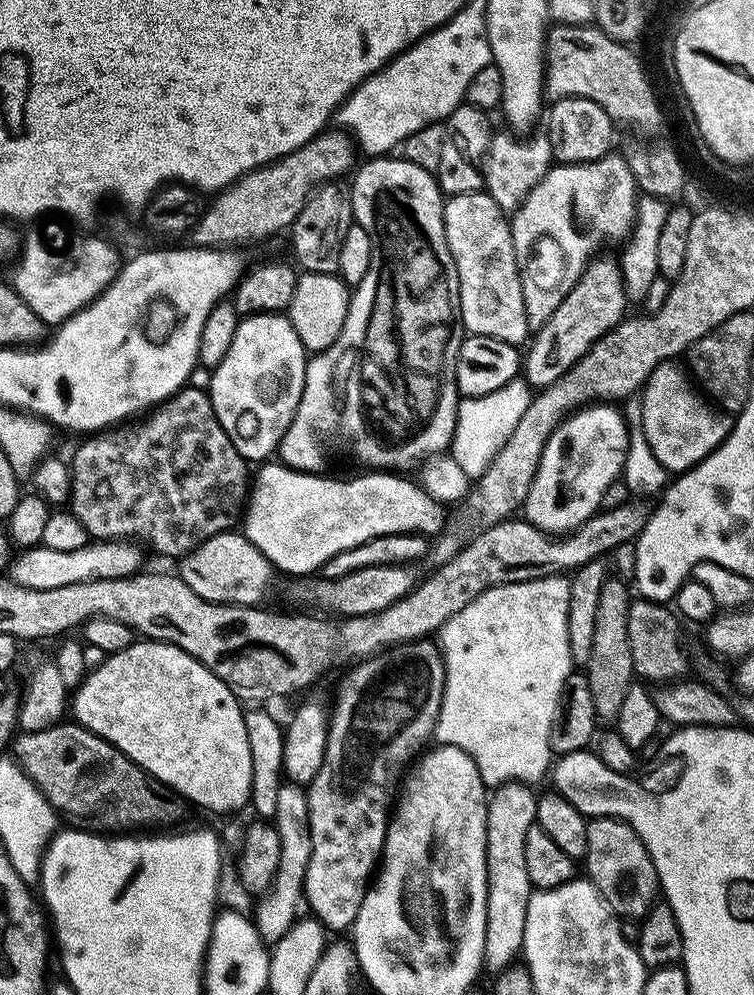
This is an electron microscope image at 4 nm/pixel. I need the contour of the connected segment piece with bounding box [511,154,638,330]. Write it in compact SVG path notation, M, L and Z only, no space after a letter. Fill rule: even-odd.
M609 154L594 164L557 165L548 176L524 199L524 205L511 221L516 247L516 262L520 267L522 294L528 311L528 327L539 330L550 322L552 312L574 290L580 276L591 263L594 250L602 244L627 241L633 233L637 216L638 189L627 160L620 154Z

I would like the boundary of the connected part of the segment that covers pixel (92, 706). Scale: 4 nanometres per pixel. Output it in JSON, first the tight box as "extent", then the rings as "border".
{"extent":[74,642,254,812],"border":[[[135,642],[128,649],[109,655],[104,664],[95,669],[80,685],[74,696],[74,712],[75,708],[75,723],[87,728],[95,736],[101,736],[106,742],[110,742],[123,756],[133,760],[143,772],[147,772],[149,776],[153,776],[155,780],[183,796],[189,805],[197,804],[198,807],[205,808],[208,812],[240,812],[251,805],[254,758],[250,758],[250,734],[246,734],[246,722],[244,721],[246,712],[242,707],[242,701],[232,693],[230,686],[226,686],[226,682],[222,682],[222,678],[218,678],[209,668],[202,666],[202,662],[198,662],[193,656],[186,654],[173,644]]]}

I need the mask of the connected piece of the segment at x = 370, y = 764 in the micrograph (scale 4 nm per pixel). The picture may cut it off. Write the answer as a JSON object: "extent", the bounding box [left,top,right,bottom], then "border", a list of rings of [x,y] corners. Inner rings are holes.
{"extent":[304,646,448,934],"border":[[[401,646],[369,659],[367,662],[357,663],[353,667],[357,668],[345,678],[344,685],[340,688],[340,701],[336,704],[336,712],[334,708],[330,716],[326,762],[322,762],[322,770],[318,774],[318,778],[314,778],[314,782],[307,789],[308,805],[310,806],[310,834],[314,838],[314,854],[310,854],[310,870],[306,870],[304,899],[307,907],[312,907],[311,915],[319,920],[327,931],[332,934],[334,932],[344,932],[347,928],[348,931],[355,929],[356,919],[362,910],[362,902],[368,897],[369,887],[373,883],[374,877],[377,875],[384,859],[388,826],[392,823],[398,793],[401,791],[410,769],[421,759],[422,753],[433,743],[436,735],[436,727],[442,714],[442,702],[444,701],[444,691],[448,681],[448,671],[444,665],[444,658],[439,647],[424,647],[428,646]]]}

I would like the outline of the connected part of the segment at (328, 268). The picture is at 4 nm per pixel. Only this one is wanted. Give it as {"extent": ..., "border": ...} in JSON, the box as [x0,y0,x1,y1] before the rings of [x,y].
{"extent":[290,182,355,275],"border":[[[333,182],[317,189],[290,230],[292,248],[299,262],[297,265],[305,273],[335,275],[339,271],[337,255],[342,248],[342,243],[346,240],[347,231],[353,224],[355,224],[355,216],[351,187],[347,183]]]}

